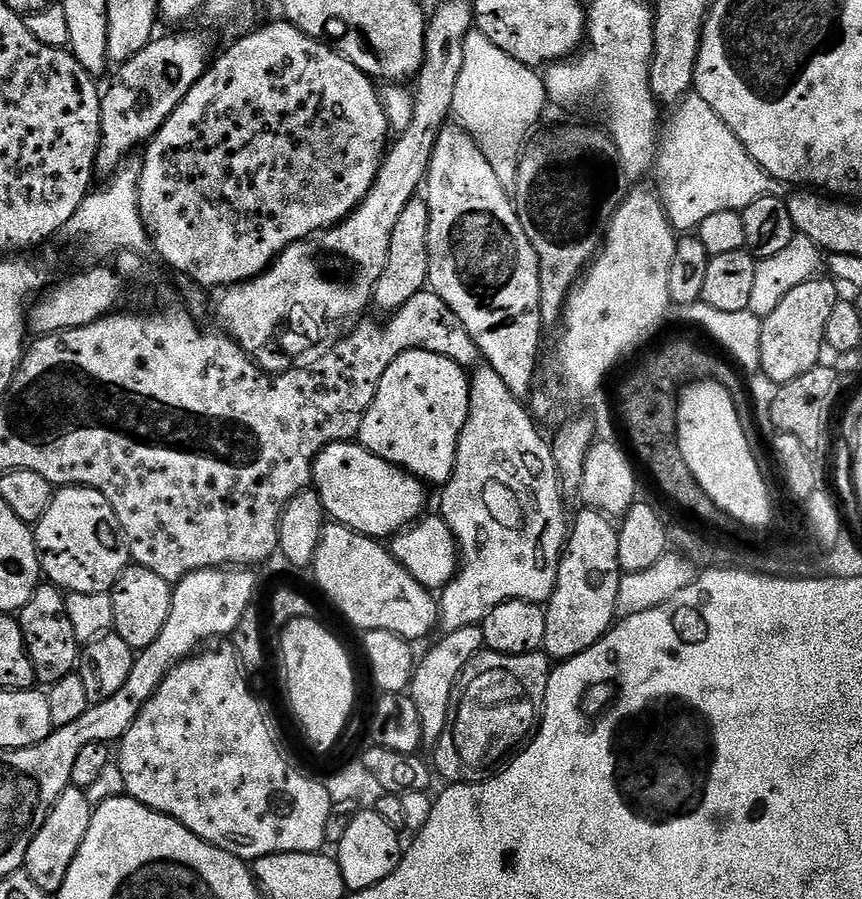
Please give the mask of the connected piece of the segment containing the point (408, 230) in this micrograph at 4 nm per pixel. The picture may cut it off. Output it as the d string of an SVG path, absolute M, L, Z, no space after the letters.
M413 198L398 214L398 222L394 225L394 234L390 234L390 254L386 254L386 270L382 270L382 278L378 278L378 286L372 295L372 304L380 307L384 314L396 312L414 294L425 291L428 282L428 231L430 230L430 214L424 216L428 201L424 198Z

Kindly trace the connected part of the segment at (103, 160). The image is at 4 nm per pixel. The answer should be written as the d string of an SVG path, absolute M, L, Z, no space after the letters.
M164 36L153 38L141 52L127 63L119 65L115 69L116 77L112 85L103 89L100 98L100 145L96 151L95 171L111 177L116 169L124 163L125 159L133 155L136 147L147 145L148 141L156 135L158 129L170 118L170 114L190 94L190 90L203 78L208 70L210 55L208 56L208 44L200 36Z

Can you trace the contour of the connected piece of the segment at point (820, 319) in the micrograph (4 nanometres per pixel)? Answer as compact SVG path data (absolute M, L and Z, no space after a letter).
M817 278L815 280L807 280L802 282L802 286L790 290L790 294L786 294L786 298L782 298L782 302L778 302L778 306L774 306L774 314L763 317L760 326L760 366L759 371L764 372L764 376L768 380L773 380L773 385L779 386L790 382L794 378L798 378L802 374L806 374L806 370L815 368L821 363L823 352L826 352L824 342L824 334L826 332L826 322L830 319L830 313L834 311L838 299L838 284L835 279Z

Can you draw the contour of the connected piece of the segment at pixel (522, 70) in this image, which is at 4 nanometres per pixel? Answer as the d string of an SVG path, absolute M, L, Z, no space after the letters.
M478 30L466 38L466 58L462 62L462 74L458 74L458 87L454 90L454 106L452 116L455 123L469 132L479 141L479 146L484 152L486 162L494 166L494 174L498 174L498 182L512 190L516 187L516 175L520 169L522 151L519 144L528 136L528 131L540 120L544 107L549 107L550 101L546 94L543 75L537 69L518 62L518 58L510 58L506 50L498 50L486 34Z

